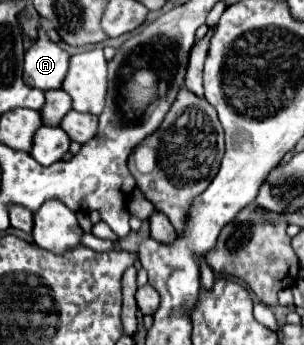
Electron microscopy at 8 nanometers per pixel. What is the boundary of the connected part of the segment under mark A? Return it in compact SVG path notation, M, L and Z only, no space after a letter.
M39 34L37 42L25 52L23 82L39 90L57 90L67 76L67 68L69 54L45 34Z

